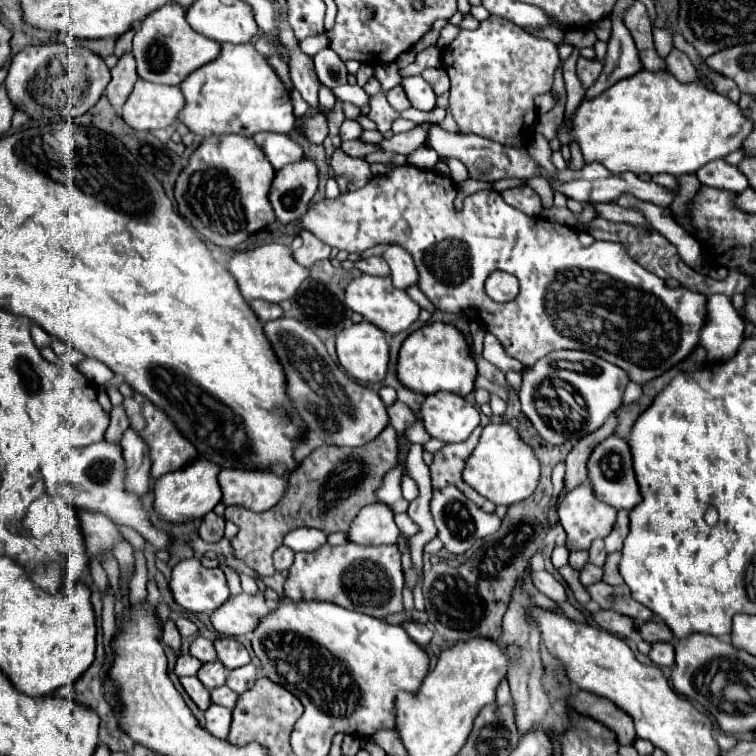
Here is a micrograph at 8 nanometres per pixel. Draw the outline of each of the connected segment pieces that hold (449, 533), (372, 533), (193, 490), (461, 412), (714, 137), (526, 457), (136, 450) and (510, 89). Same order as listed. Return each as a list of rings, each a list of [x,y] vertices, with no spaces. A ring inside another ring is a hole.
[[[446,486],[436,490],[430,502],[434,524],[438,528],[438,538],[444,542],[444,548],[452,554],[464,554],[476,540],[494,534],[500,528],[500,518],[496,514],[488,514],[480,510],[472,500],[468,500],[460,490],[454,486]]]
[[[388,504],[364,506],[350,526],[350,540],[356,544],[396,544],[400,530]]]
[[[196,460],[194,464],[188,464],[176,472],[170,472],[158,478],[154,486],[154,512],[158,514],[158,518],[170,524],[184,524],[196,518],[204,518],[208,512],[212,512],[222,498],[222,492],[216,480],[218,472],[220,468],[216,468],[216,464],[208,460]]]
[[[436,392],[422,402],[422,422],[432,438],[464,442],[480,424],[478,408],[452,392]]]
[[[642,68],[632,78],[624,78],[616,82],[600,96],[592,100],[584,100],[574,114],[572,132],[568,134],[566,128],[562,126],[558,130],[558,140],[562,144],[570,144],[570,140],[576,140],[580,144],[580,150],[586,162],[596,160],[614,174],[626,172],[626,170],[634,174],[668,172],[678,178],[684,174],[694,174],[700,166],[708,164],[710,160],[726,158],[728,154],[740,150],[744,144],[744,138],[748,138],[752,130],[754,130],[752,120],[728,96],[708,90],[702,82],[678,82],[666,70],[650,72]]]
[[[506,422],[502,424],[488,424],[482,430],[480,442],[474,448],[472,456],[466,460],[464,468],[464,480],[468,486],[472,486],[476,492],[484,494],[494,504],[516,504],[524,498],[528,498],[538,482],[540,482],[540,462],[530,446],[522,440],[518,430]]]
[[[130,428],[126,430],[120,446],[122,446],[122,458],[124,458],[126,490],[136,496],[144,496],[150,488],[148,448],[146,448],[144,440]]]
[[[490,16],[480,22],[476,30],[462,30],[450,46],[442,48],[442,68],[448,72],[452,82],[450,112],[458,124],[458,132],[492,138],[504,146],[524,146],[524,142],[534,136],[534,98],[538,94],[546,94],[552,88],[552,74],[558,66],[560,58],[552,40],[538,38],[504,18]]]

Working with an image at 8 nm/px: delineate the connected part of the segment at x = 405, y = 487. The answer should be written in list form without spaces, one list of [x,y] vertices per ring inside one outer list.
[[[404,474],[404,478],[402,478],[402,494],[404,494],[404,498],[408,502],[418,498],[418,486],[416,486],[416,482],[408,474]]]

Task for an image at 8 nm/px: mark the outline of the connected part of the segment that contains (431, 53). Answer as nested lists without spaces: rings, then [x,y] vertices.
[[[430,46],[430,48],[418,52],[418,54],[416,54],[416,60],[414,60],[410,66],[402,68],[402,76],[416,76],[416,74],[420,74],[422,70],[432,68],[432,66],[438,68],[438,66],[440,66],[440,54],[436,54],[436,52],[438,52],[436,46]]]

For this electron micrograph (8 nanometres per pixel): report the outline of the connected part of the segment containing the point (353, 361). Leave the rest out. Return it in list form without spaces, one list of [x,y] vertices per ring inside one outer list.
[[[370,322],[344,328],[336,338],[340,366],[360,382],[382,382],[388,368],[388,344],[384,332]]]

